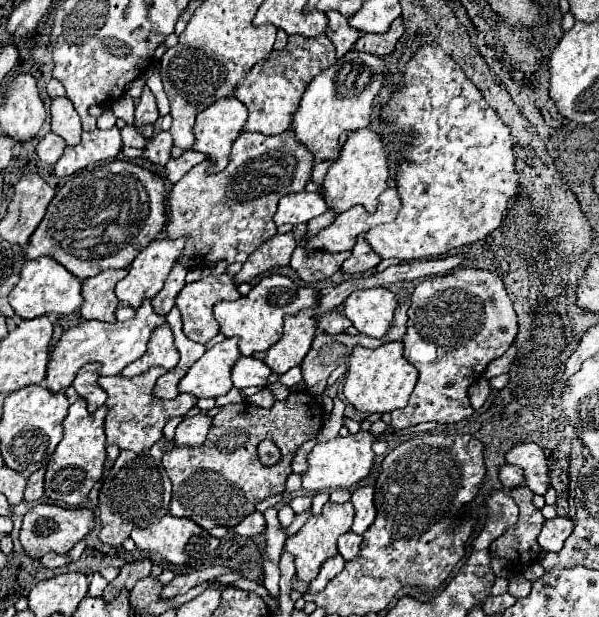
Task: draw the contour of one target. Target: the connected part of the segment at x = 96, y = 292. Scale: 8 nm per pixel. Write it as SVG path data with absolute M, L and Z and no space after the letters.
M103 270L95 278L87 278L81 284L83 306L79 308L81 318L115 322L115 284L125 276L125 270Z

